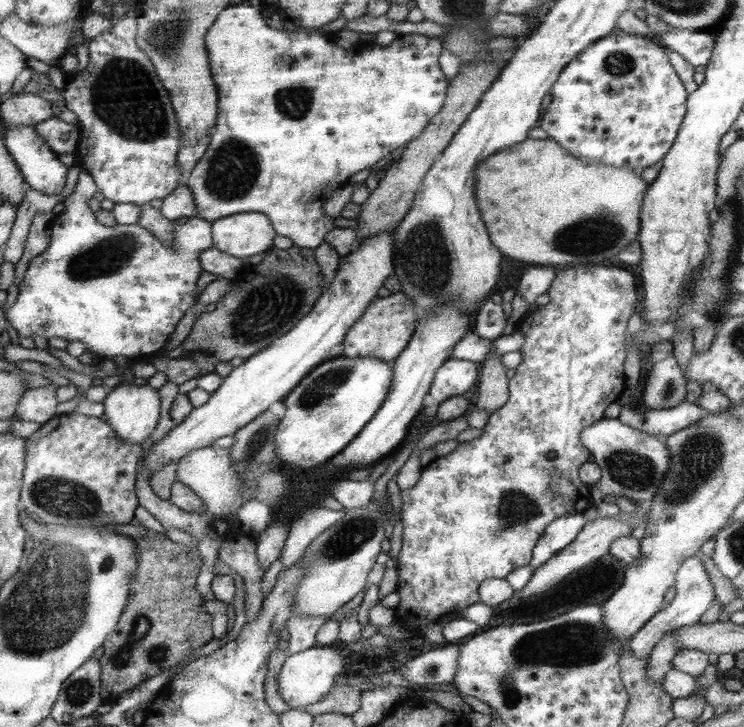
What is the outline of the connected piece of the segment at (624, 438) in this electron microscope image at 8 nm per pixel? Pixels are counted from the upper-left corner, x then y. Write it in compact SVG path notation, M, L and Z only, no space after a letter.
M605 418L581 430L581 443L591 453L600 470L599 480L592 485L591 502L605 502L614 496L625 496L631 502L648 503L666 473L669 457L665 443L657 437L629 428L617 419Z

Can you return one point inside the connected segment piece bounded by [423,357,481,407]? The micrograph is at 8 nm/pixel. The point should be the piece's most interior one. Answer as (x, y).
(455, 376)

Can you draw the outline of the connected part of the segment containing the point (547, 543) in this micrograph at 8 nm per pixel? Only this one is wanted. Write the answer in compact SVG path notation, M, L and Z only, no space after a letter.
M575 512L559 516L547 524L544 534L535 543L529 565L534 570L540 568L546 560L554 557L562 548L569 545L585 523L584 512Z

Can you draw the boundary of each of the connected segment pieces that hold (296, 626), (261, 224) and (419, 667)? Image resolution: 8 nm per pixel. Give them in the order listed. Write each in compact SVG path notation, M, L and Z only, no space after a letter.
M299 615L299 618L291 616L287 624L289 632L288 652L295 654L315 646L314 638L317 629L327 620L329 620L327 615L319 615L317 618L309 618L309 616L303 618L303 615Z
M263 213L225 215L213 221L212 247L237 259L265 254L265 250L271 250L271 242L275 238L273 229Z
M461 644L435 647L399 668L399 675L407 680L411 688L426 688L431 684L451 684Z

